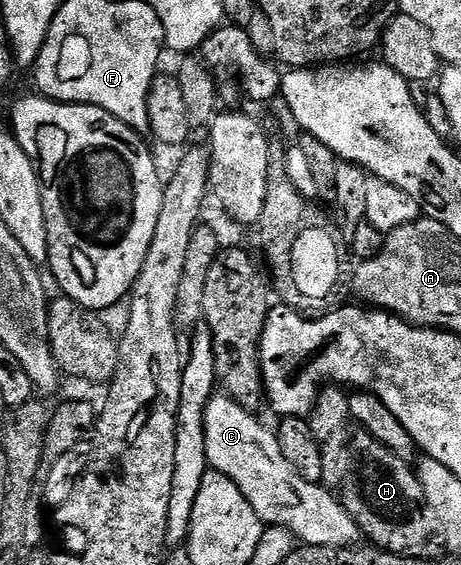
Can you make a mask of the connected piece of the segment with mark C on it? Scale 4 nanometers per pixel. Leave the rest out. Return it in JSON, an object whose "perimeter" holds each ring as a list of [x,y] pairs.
{"perimeter":[[[216,395],[208,402],[204,442],[209,466],[232,480],[265,526],[286,527],[306,545],[348,547],[361,540],[358,523],[346,511],[343,500],[327,493],[323,484],[306,480],[282,455],[279,436],[231,397]]]}

